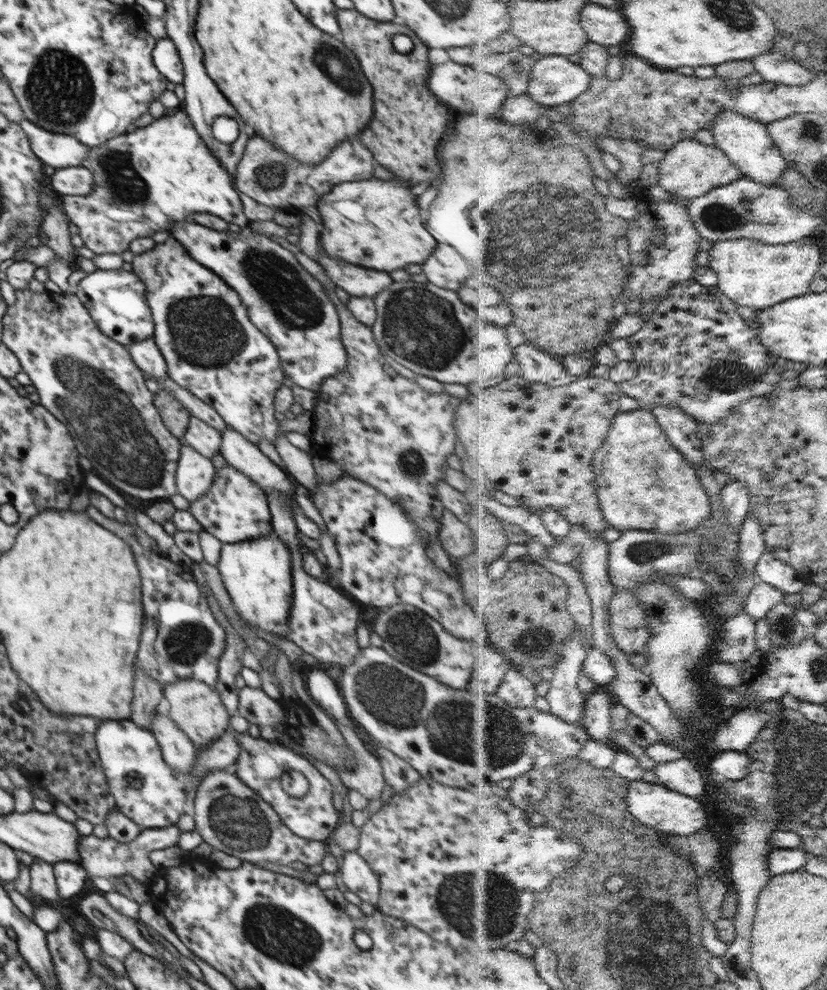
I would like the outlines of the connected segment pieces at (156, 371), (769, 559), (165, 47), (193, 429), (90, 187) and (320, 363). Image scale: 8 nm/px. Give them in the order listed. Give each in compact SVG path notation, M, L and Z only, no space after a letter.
M147 339L127 347L134 364L146 377L162 379L168 377L167 364L153 339Z
M770 551L764 552L760 564L756 566L756 577L760 582L768 582L776 588L780 588L786 595L802 593L806 582L802 580L798 572Z
M168 37L157 40L152 51L153 64L170 82L182 84L184 79L183 65L174 41Z
M194 416L189 419L188 430L185 432L182 442L210 459L221 450L220 432Z
M83 165L59 168L47 177L49 186L60 196L88 196L95 190L94 174Z
M180 222L172 234L188 248L192 258L202 266L214 270L242 299L252 324L262 331L276 348L284 376L306 390L318 391L324 380L336 376L346 368L348 355L341 340L341 322L338 310L328 298L320 282L296 260L294 253L282 247L266 235L254 232L248 226L241 233L233 231L214 232L200 224Z

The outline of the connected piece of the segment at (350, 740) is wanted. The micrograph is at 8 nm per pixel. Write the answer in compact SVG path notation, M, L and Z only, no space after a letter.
M331 716L331 719L340 730L345 742L350 746L350 750L354 752L356 764L358 764L352 771L341 771L342 783L348 790L354 789L368 800L379 798L385 786L380 760L366 749L356 726L343 725L334 716Z

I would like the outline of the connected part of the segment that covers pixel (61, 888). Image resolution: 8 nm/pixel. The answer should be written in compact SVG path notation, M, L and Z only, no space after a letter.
M70 861L54 863L53 871L59 900L78 896L90 877L80 863Z

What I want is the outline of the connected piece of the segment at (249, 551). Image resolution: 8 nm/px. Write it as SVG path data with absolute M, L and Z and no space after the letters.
M274 530L256 539L223 544L220 561L216 567L220 571L234 609L245 623L286 638L293 590L292 563L291 549Z

